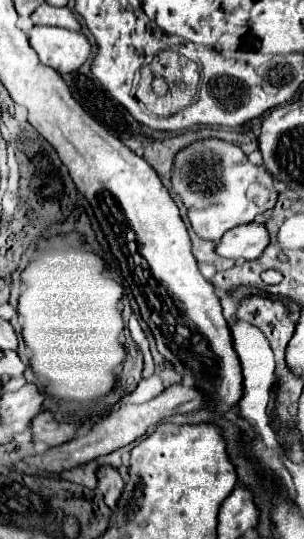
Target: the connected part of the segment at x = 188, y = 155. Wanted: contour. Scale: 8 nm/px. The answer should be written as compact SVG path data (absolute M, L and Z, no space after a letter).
M200 140L178 152L172 184L188 208L194 232L212 242L236 226L254 222L276 204L276 190L266 168L252 164L236 144L222 140Z

